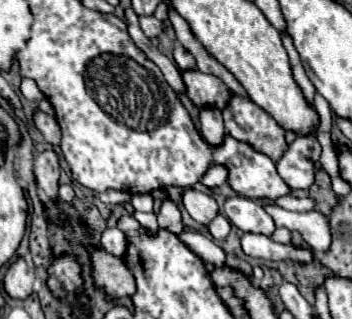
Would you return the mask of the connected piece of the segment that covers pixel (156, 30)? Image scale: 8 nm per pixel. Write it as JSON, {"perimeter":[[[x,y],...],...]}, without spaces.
{"perimeter":[[[139,16],[139,24],[147,38],[157,38],[163,30],[163,22],[157,20],[155,16]]]}

